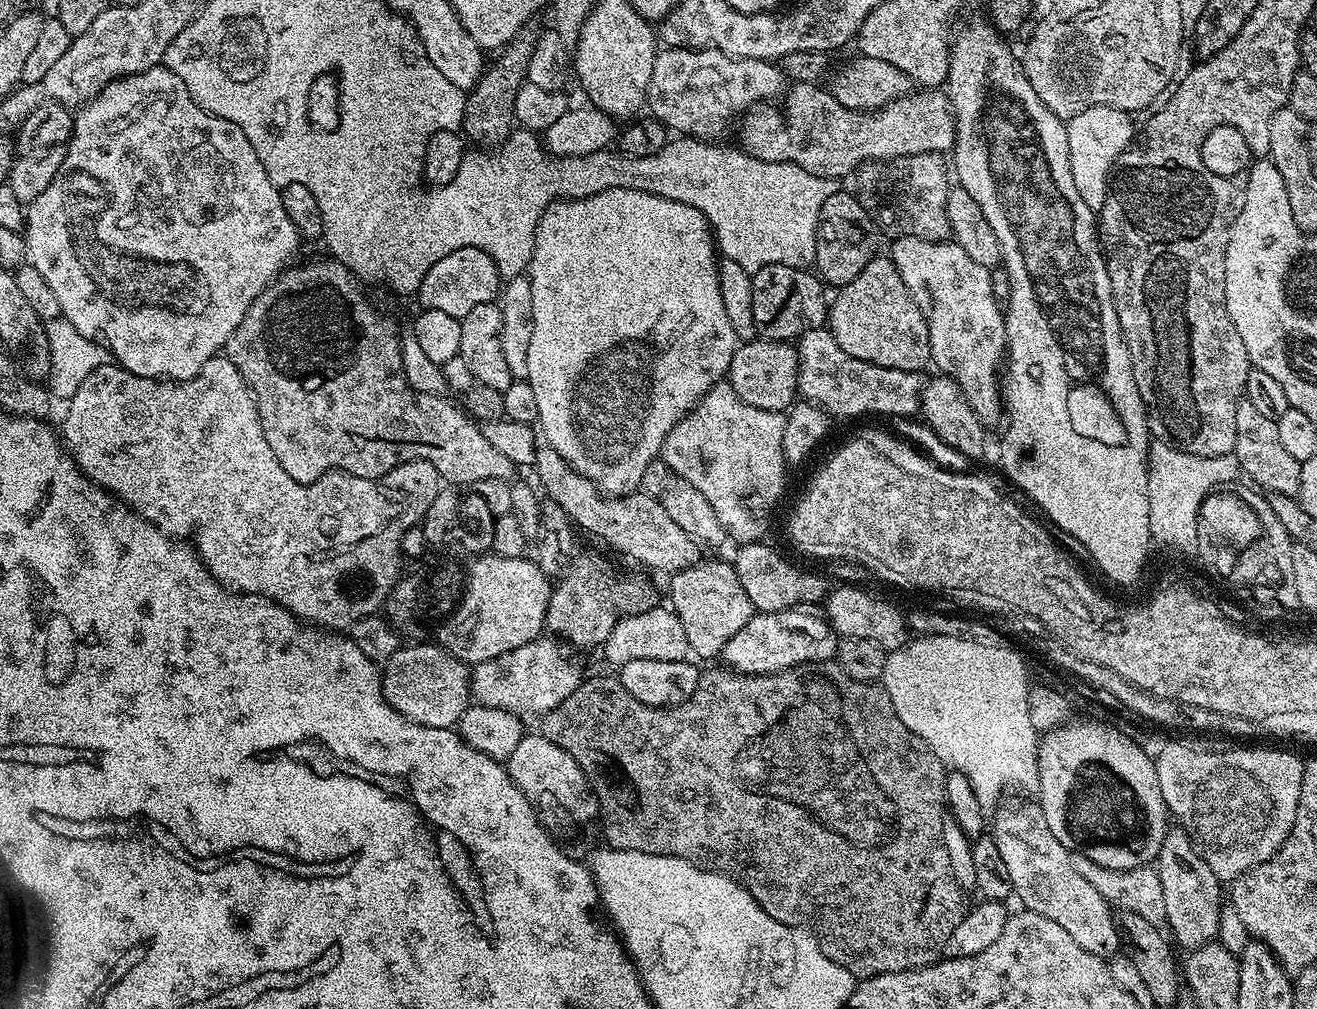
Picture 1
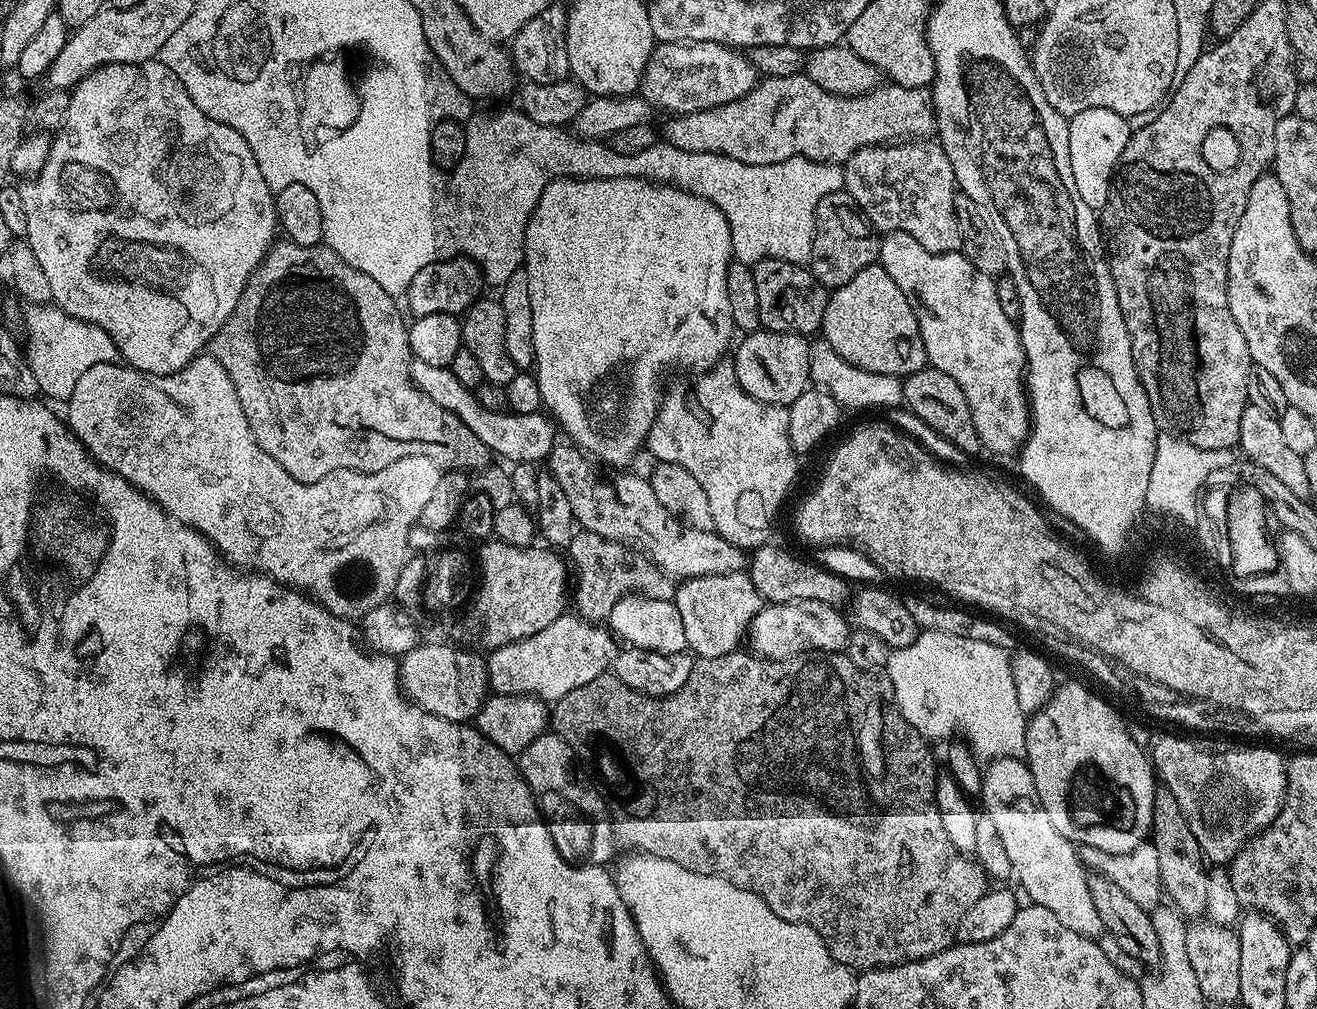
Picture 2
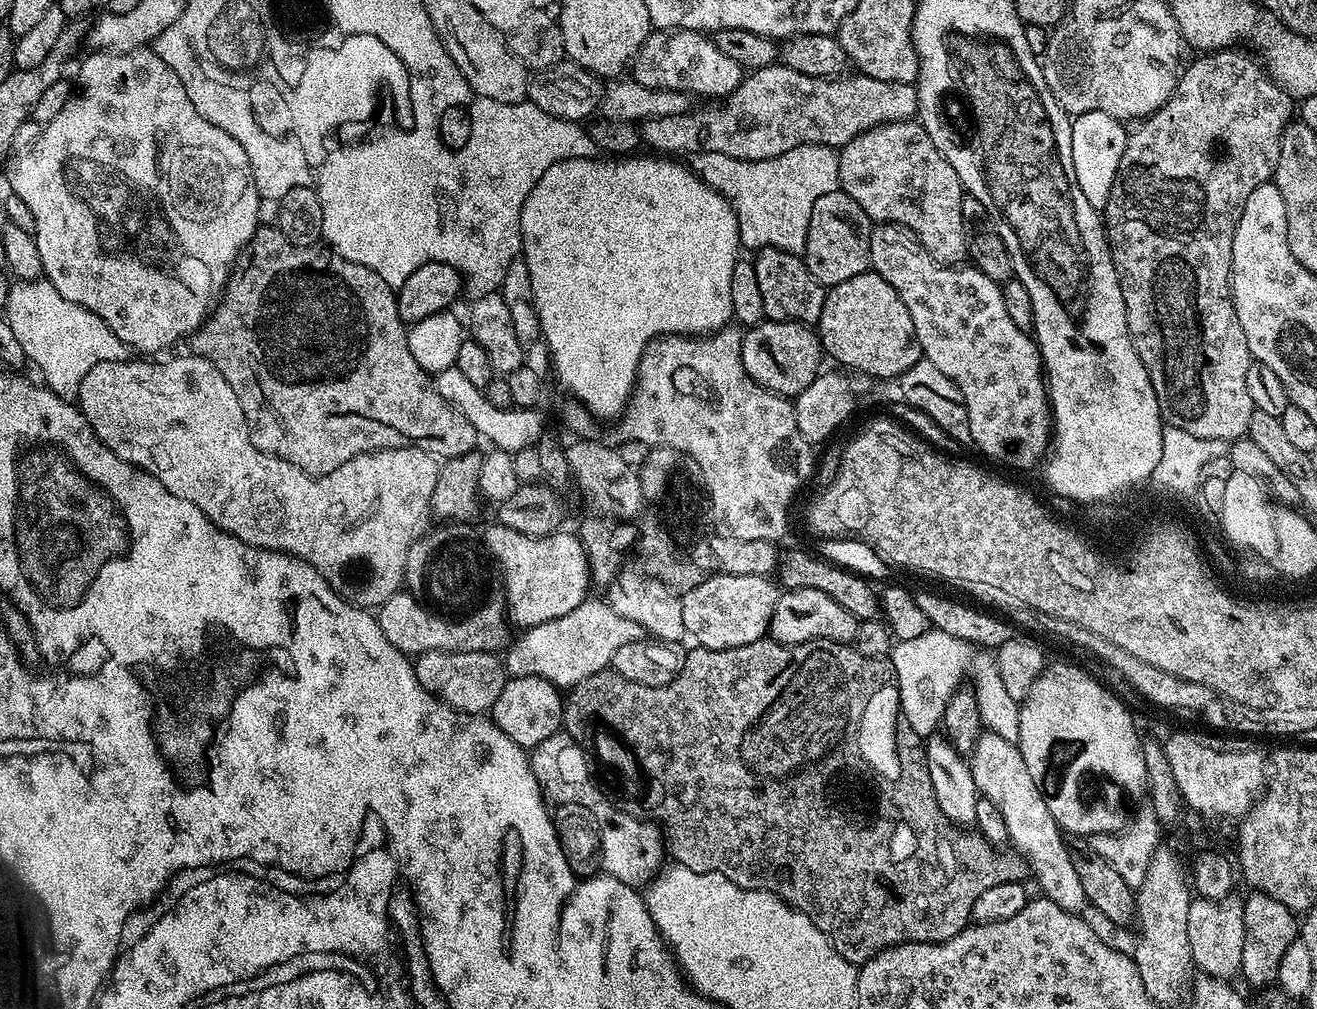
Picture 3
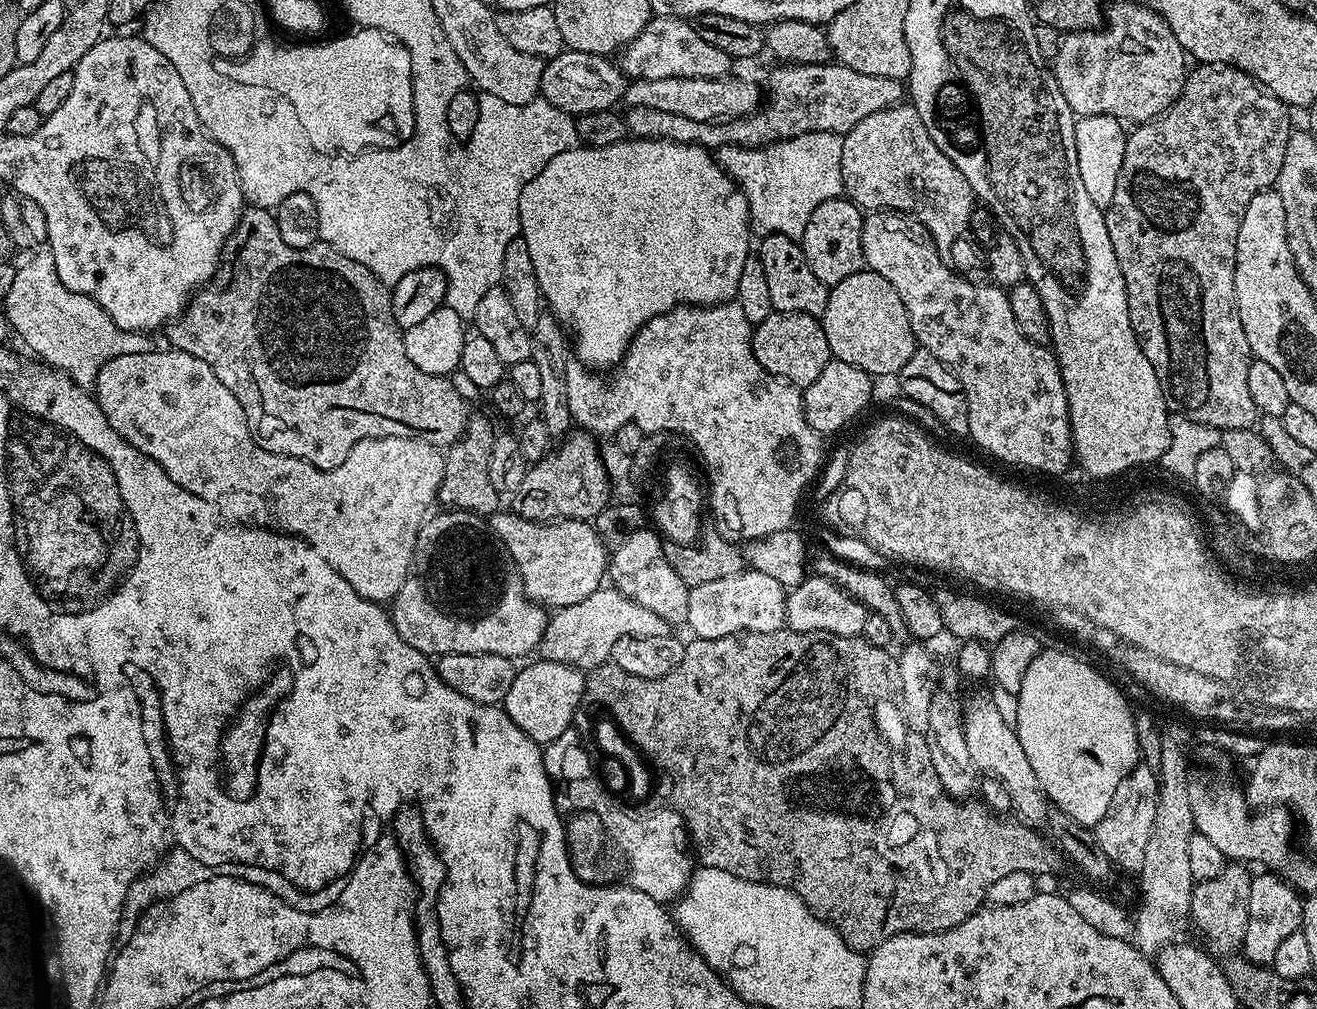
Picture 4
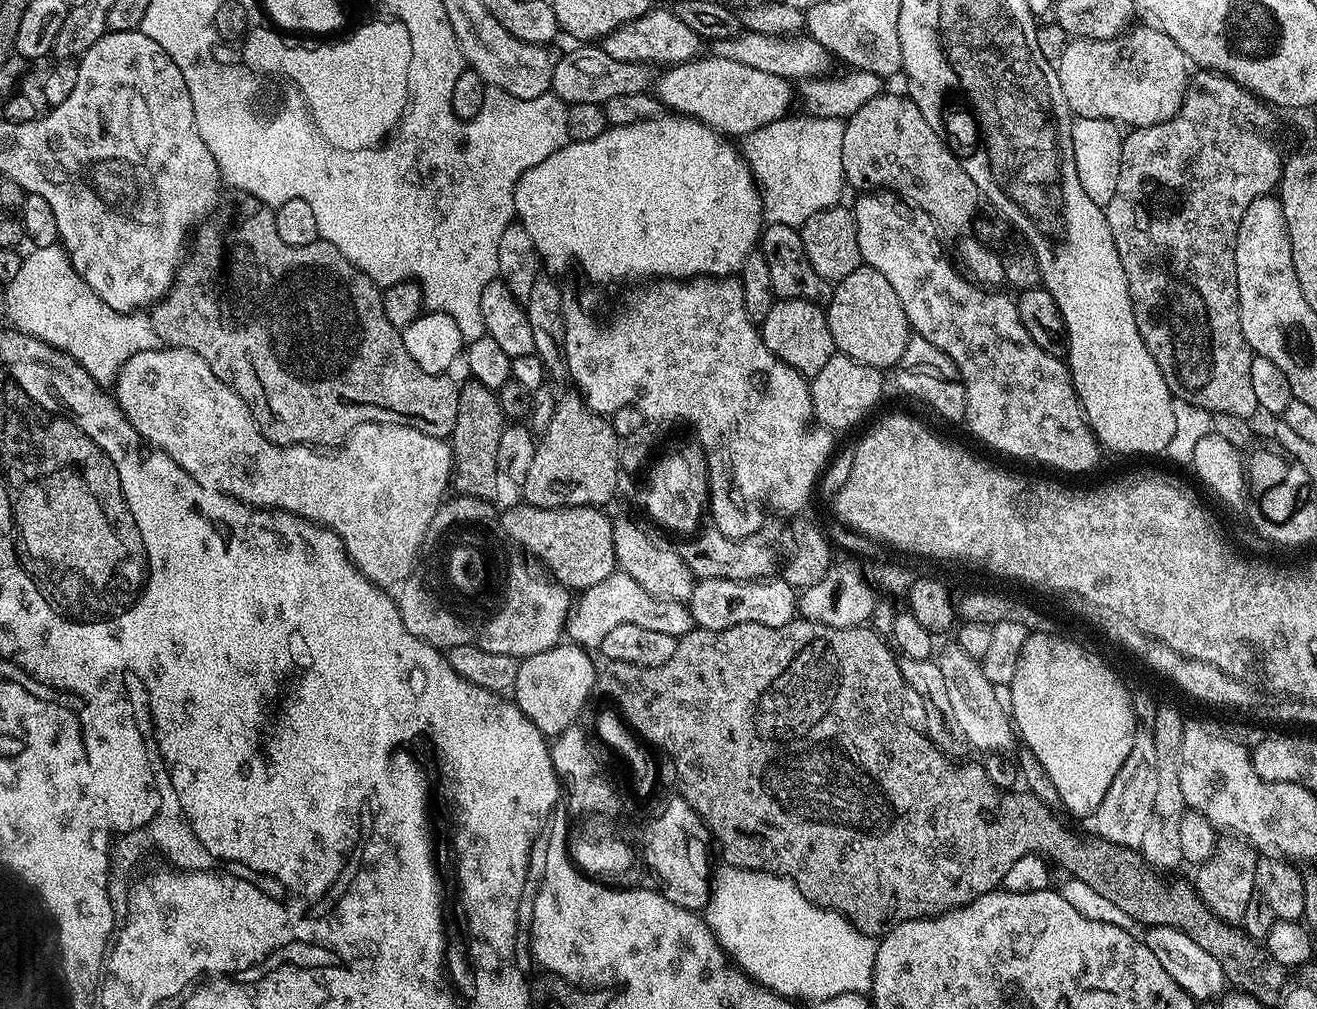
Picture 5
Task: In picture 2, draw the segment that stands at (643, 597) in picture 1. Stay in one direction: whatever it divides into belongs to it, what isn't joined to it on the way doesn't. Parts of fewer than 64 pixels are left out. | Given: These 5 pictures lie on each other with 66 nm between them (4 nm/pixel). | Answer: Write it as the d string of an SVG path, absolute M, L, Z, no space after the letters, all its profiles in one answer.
M577 531L567 546L566 556L574 569L574 604L576 600L575 611L581 620L607 621L610 610L614 610L614 602L623 596L635 594L655 600L672 600L675 597L678 584L672 576L643 552L616 540L602 538L602 534Z

